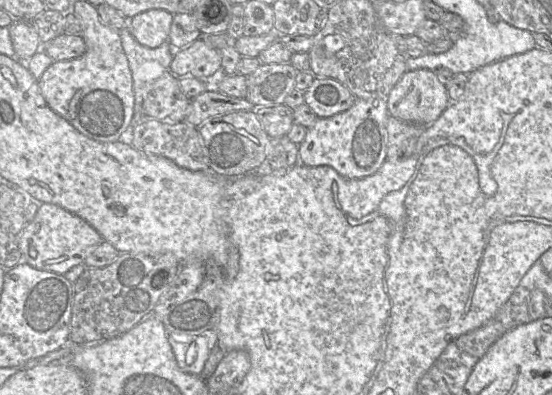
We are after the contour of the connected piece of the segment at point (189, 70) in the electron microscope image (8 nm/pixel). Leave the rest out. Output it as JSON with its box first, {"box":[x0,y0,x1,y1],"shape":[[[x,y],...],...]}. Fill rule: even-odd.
{"box":[170,37,222,81],"shape":[[[200,37],[188,46],[175,50],[170,71],[179,78],[191,76],[214,81],[222,72],[220,52]]]}

